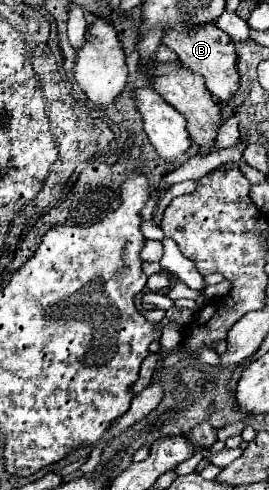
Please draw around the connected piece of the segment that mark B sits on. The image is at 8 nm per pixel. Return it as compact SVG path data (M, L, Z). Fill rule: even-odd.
M204 23L194 29L182 29L182 31L168 29L162 37L162 43L178 55L178 59L184 67L188 67L190 71L196 71L204 77L206 89L210 91L210 95L216 101L230 101L234 97L240 75L236 69L234 43L222 29L218 29L214 23Z

